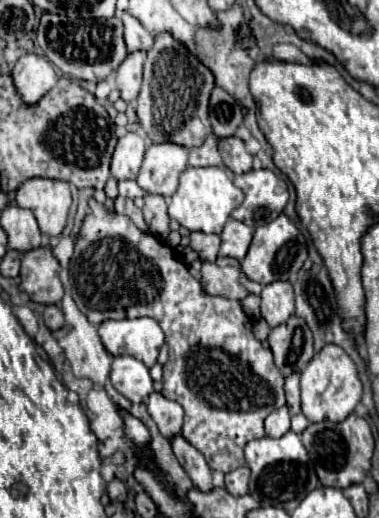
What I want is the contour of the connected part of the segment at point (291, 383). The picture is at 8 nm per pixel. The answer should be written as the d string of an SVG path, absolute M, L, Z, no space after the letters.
M300 372L290 374L284 382L284 392L286 392L286 406L290 414L300 414Z

